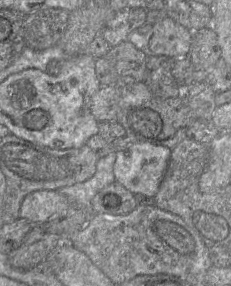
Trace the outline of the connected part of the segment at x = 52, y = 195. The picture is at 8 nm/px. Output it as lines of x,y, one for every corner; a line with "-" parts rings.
40,190
28,194
21,205
20,217
34,225
42,225
54,216
77,207
55,190

